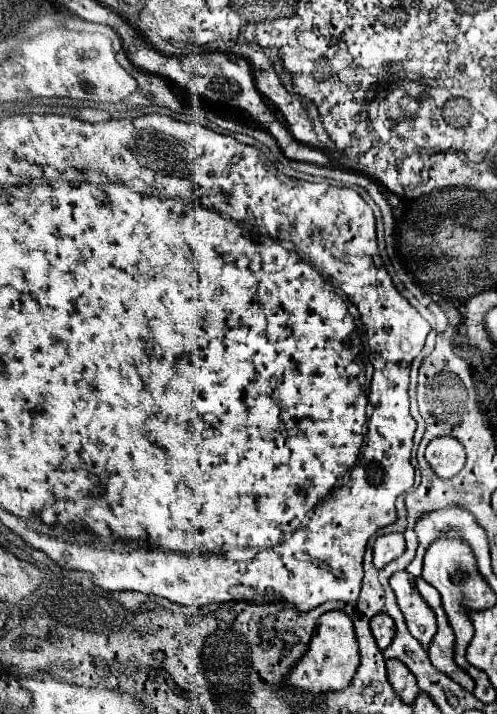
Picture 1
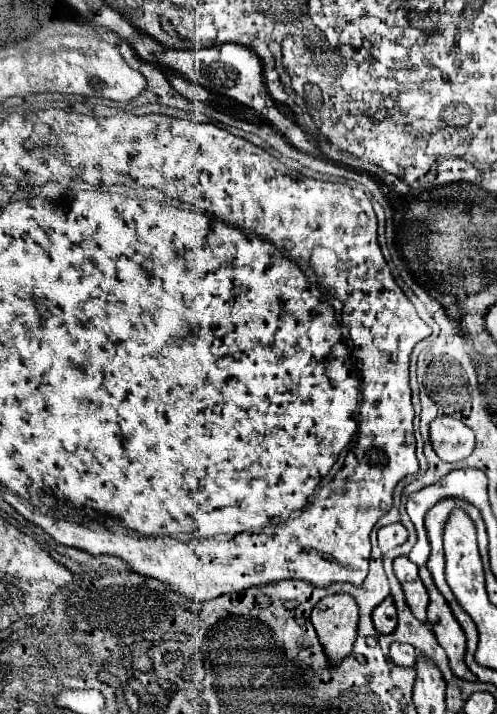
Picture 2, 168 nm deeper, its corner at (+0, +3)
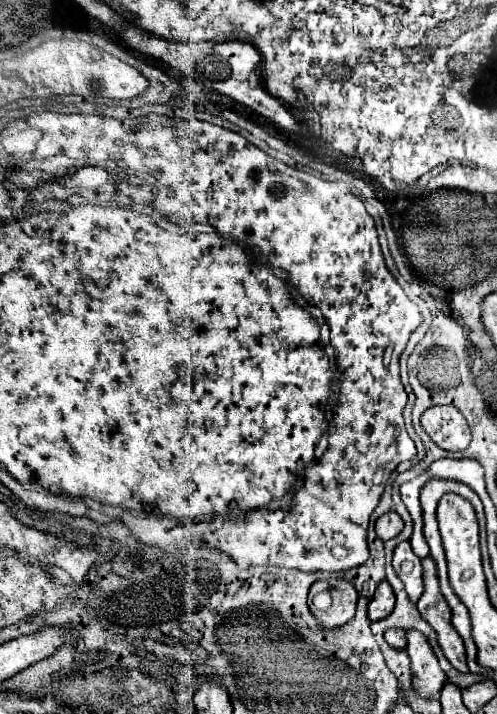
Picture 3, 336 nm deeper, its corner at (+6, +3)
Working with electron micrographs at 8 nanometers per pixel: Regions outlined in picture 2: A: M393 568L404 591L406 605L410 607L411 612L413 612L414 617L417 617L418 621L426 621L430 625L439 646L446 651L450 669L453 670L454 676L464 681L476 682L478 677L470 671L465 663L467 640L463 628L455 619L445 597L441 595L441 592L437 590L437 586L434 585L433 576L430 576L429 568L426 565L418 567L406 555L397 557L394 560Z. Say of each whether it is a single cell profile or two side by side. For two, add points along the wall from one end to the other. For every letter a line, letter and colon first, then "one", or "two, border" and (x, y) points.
A: two, border (418, 567), (418, 576), (426, 588), (429, 597), (425, 612), (426, 620)

